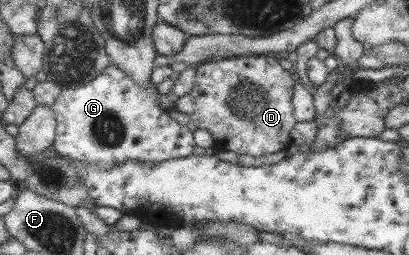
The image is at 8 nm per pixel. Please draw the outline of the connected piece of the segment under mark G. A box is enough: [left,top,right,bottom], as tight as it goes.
[50,64,194,170]

